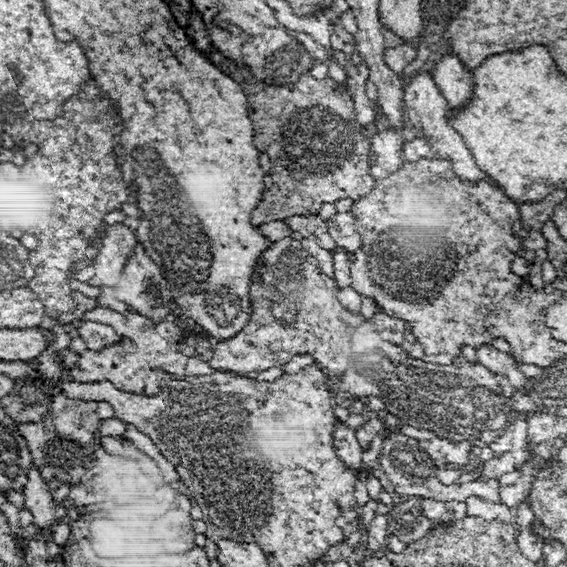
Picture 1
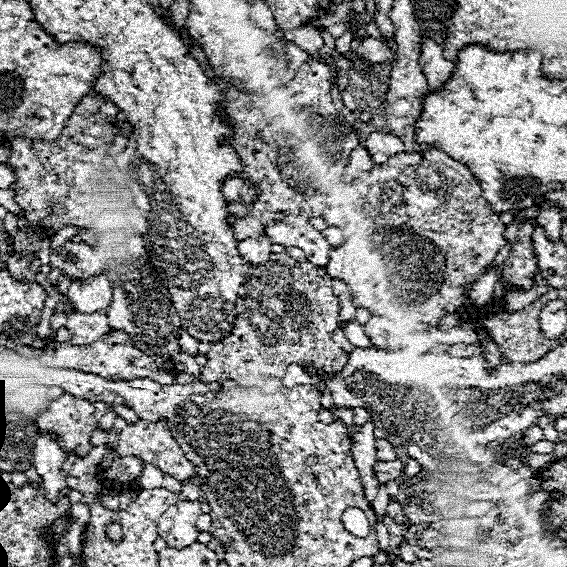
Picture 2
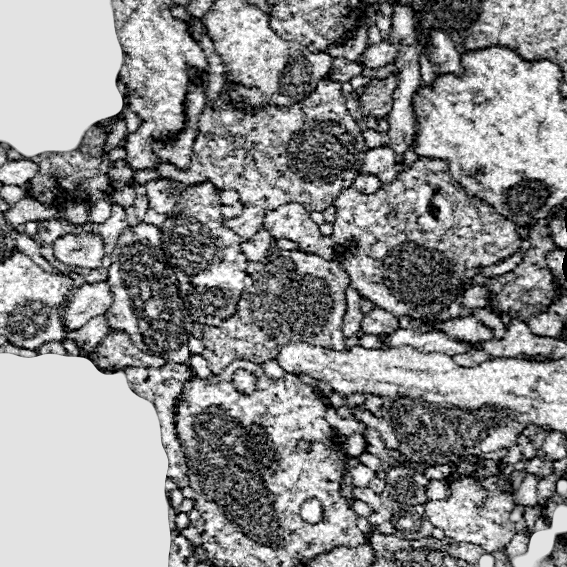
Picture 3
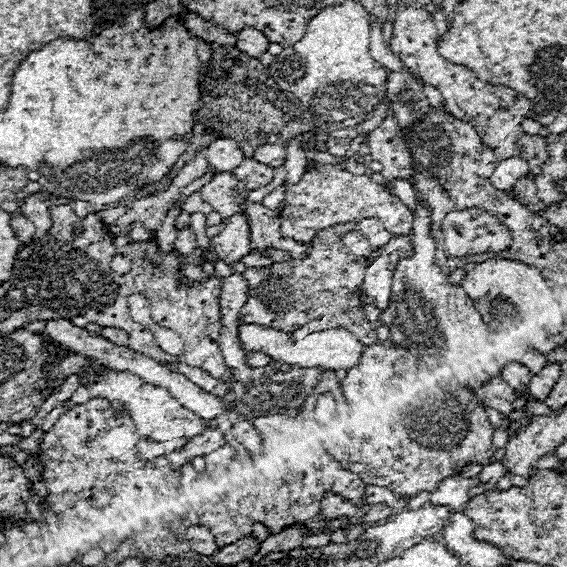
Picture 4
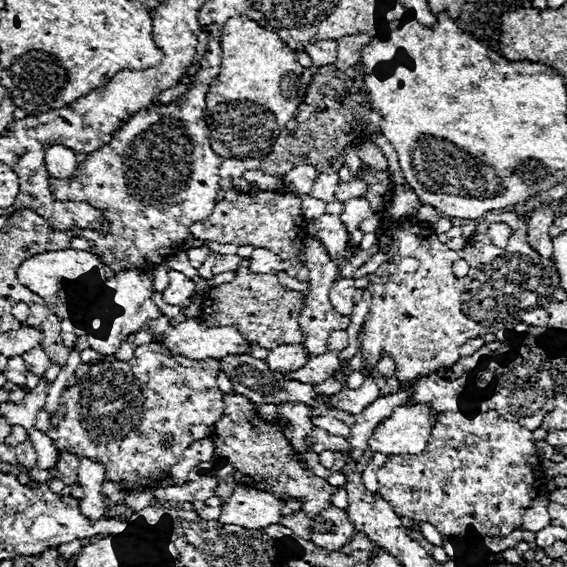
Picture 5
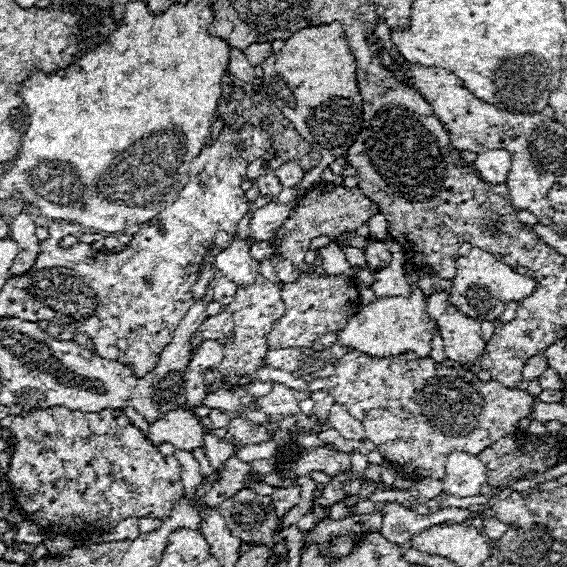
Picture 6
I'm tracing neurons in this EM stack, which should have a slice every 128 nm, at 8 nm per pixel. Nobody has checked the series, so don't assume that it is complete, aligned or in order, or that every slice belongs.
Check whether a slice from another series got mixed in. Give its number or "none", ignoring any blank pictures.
none

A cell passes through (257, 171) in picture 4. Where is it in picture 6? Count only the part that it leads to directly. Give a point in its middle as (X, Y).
(268, 185)

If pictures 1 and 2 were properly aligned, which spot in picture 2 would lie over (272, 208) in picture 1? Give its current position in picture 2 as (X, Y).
(268, 225)

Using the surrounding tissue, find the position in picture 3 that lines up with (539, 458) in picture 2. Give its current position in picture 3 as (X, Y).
(556, 468)

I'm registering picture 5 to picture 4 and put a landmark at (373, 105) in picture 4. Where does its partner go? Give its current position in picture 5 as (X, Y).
(219, 124)

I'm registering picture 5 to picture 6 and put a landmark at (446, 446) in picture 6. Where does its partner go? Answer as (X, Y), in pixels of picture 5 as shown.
(114, 451)

